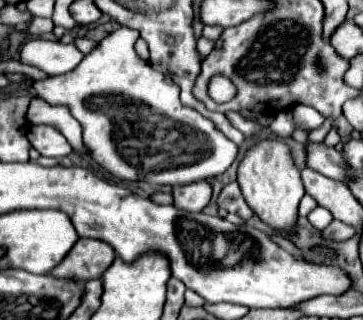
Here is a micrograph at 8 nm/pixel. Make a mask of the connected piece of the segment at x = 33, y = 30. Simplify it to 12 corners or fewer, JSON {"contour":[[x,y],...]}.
{"contour":[[34,18],[26,26],[28,36],[50,34],[54,28],[50,18]]}

